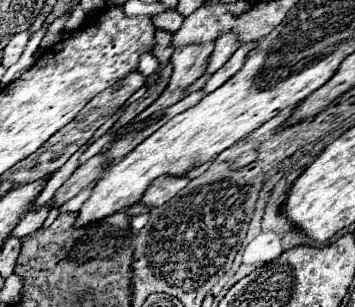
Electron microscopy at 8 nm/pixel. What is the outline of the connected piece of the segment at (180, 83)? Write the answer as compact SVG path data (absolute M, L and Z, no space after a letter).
M213 41L199 43L199 45L185 45L185 47L175 49L175 53L171 57L173 73L171 73L168 86L153 105L149 105L145 111L141 111L135 117L135 121L149 117L151 113L155 113L161 107L173 105L177 99L183 99L188 94L186 89L195 79L203 75L203 61L207 59L207 53L211 53L211 45L213 45Z

